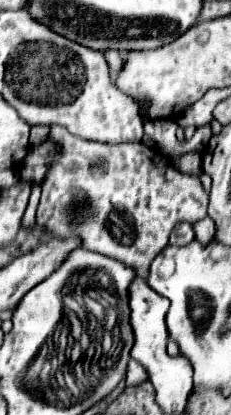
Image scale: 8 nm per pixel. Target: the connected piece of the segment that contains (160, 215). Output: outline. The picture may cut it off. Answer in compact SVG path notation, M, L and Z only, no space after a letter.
M52 127L48 139L62 143L62 155L42 183L36 223L58 237L82 235L82 247L112 257L146 279L146 271L152 259L162 251L162 247L168 245L168 237L174 225L182 221L196 223L206 217L208 193L200 179L172 167L166 155L162 155L158 149L146 147L144 143L94 143L78 139L68 131L62 131L62 127Z

